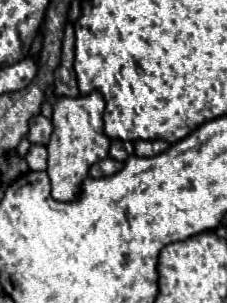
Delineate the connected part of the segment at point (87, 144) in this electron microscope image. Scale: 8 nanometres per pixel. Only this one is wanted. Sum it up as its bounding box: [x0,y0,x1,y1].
[48,92,110,202]

